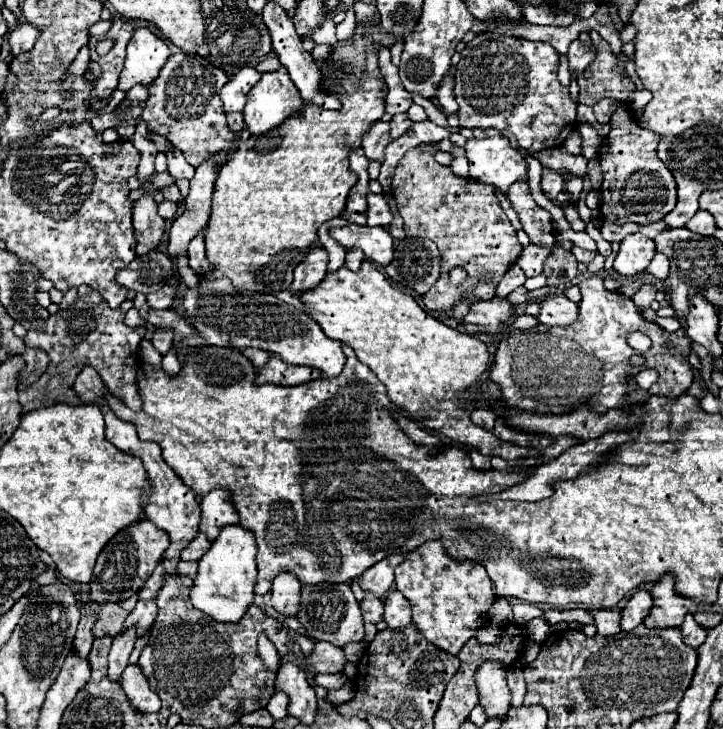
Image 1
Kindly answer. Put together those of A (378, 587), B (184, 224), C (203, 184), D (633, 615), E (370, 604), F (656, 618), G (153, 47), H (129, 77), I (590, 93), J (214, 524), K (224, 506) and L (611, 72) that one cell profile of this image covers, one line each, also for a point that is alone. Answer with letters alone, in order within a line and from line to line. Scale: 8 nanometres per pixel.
A
B C
D
E
F
G H
I L
J K

